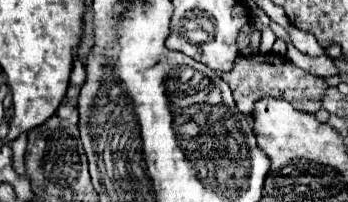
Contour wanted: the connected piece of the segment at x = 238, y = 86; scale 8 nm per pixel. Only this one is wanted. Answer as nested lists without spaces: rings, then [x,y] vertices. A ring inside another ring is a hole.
[[[273,52],[257,54],[257,56],[239,56],[237,64],[233,66],[233,72],[227,72],[227,74],[221,72],[221,78],[233,90],[233,98],[235,98],[235,104],[241,114],[251,114],[253,104],[265,96],[283,98],[283,100],[291,102],[291,106],[299,112],[317,114],[321,110],[321,100],[327,90],[327,84],[323,78],[297,68],[291,60],[287,60],[279,54],[273,54]]]

